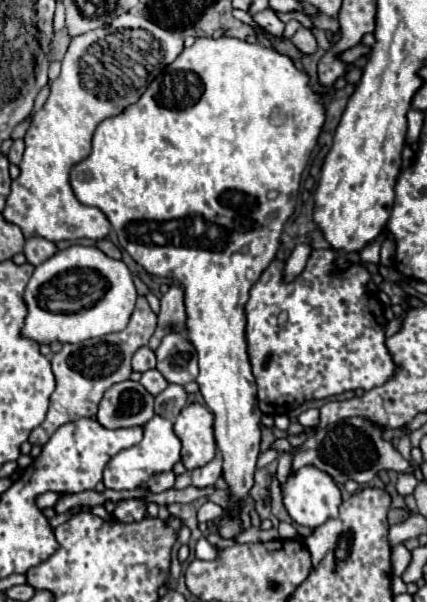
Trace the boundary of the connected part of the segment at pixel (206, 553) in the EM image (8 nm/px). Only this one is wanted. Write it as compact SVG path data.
M202 537L196 544L195 556L197 559L214 560L218 557L218 548L211 545L205 537Z

